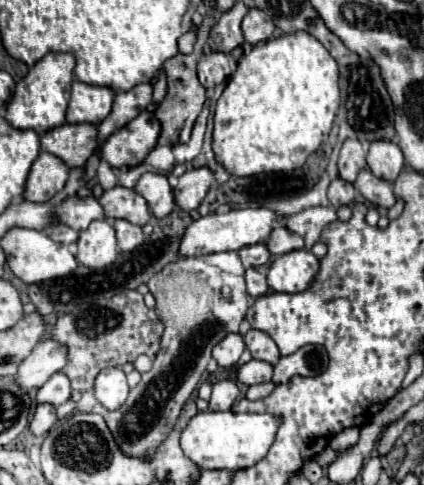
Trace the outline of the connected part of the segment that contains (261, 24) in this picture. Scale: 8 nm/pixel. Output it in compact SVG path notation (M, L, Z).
M250 8L248 14L242 20L242 34L244 34L244 42L250 46L256 46L258 42L266 42L272 38L274 34L274 24L270 20L270 16L266 16L262 10L258 8Z

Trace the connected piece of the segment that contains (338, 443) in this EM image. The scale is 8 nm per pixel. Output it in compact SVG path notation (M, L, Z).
M346 428L330 440L328 446L335 451L345 450L358 440L358 428Z

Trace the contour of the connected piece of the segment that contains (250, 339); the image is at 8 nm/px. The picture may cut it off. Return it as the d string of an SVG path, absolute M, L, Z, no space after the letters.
M252 328L244 336L244 342L246 342L246 348L250 350L250 354L252 354L254 360L264 360L264 362L268 362L272 366L280 360L278 346L276 346L276 342L266 332Z

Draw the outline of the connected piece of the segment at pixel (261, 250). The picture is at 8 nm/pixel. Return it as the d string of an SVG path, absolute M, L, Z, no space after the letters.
M252 244L252 246L240 248L238 256L240 256L244 268L248 268L248 266L262 266L262 264L266 264L270 260L270 252L268 252L266 244Z

